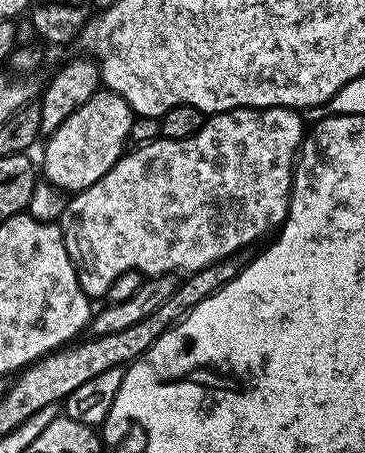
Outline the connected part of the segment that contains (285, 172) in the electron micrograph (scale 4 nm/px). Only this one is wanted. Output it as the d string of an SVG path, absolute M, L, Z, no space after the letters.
M275 107L272 109L229 109L227 113L216 113L207 116L206 121L188 139L168 139L159 137L147 145L131 148L106 174L92 187L82 193L75 193L67 200L60 218L64 247L76 267L76 275L80 279L80 287L91 299L105 298L108 287L112 287L112 279L116 275L124 275L124 271L135 269L143 278L165 277L167 275L189 275L196 273L210 264L226 258L233 258L237 249L246 249L253 241L258 241L266 232L277 230L286 220L290 212L290 187L294 183L294 167L298 151L302 147L304 125L302 129L301 112L292 109Z

